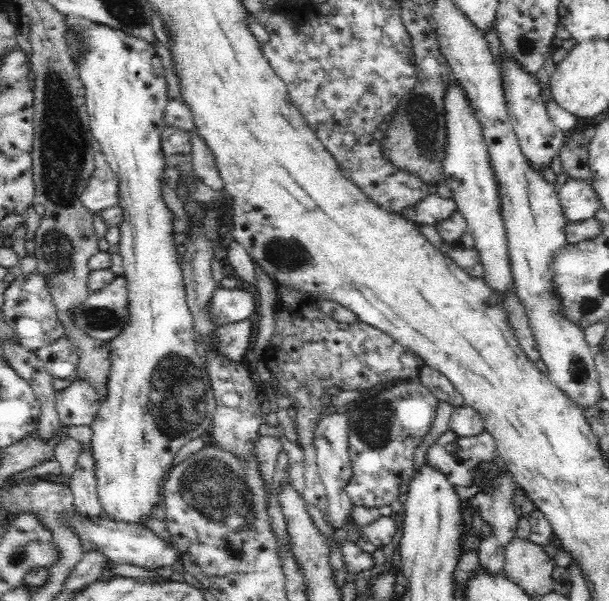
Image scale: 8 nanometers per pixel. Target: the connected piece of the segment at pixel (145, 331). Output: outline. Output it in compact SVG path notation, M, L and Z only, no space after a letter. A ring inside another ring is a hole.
M65 16L66 27L71 26L75 28L75 32L81 32L85 34L85 44L87 44L87 51L79 57L79 63L77 63L77 69L81 81L84 85L86 93L86 110L90 117L90 128L92 136L97 139L100 143L100 149L107 160L109 168L113 171L113 174L117 177L119 182L119 203L117 206L121 208L123 215L123 223L119 223L119 230L121 230L121 237L119 237L119 255L123 260L123 273L124 278L129 287L129 308L128 320L126 326L112 339L109 341L110 354L109 354L109 373L108 380L106 383L106 394L101 400L100 406L98 407L97 413L90 423L91 429L93 429L93 437L90 443L91 454L94 459L94 468L96 473L96 488L99 492L98 498L103 511L107 513L109 519L115 521L131 522L135 524L141 524L146 526L145 522L149 519L149 513L153 507L159 505L161 501L161 487L167 471L171 468L171 462L175 453L181 449L187 442L208 436L208 433L212 427L212 419L216 407L215 396L210 384L208 373L204 361L199 351L198 341L199 338L195 337L193 316L189 312L189 307L186 303L186 287L183 283L183 272L180 266L180 258L175 250L174 243L174 215L169 210L169 207L163 200L164 196L161 192L161 183L163 174L166 169L166 161L164 159L163 150L161 150L161 135L165 125L165 107L170 98L167 96L167 82L165 80L165 69L161 64L159 55L155 51L155 46L152 43L146 42L145 39L137 38L137 36L129 35L121 30L113 29L111 26L106 26L93 21L89 21L84 17L77 16Z

